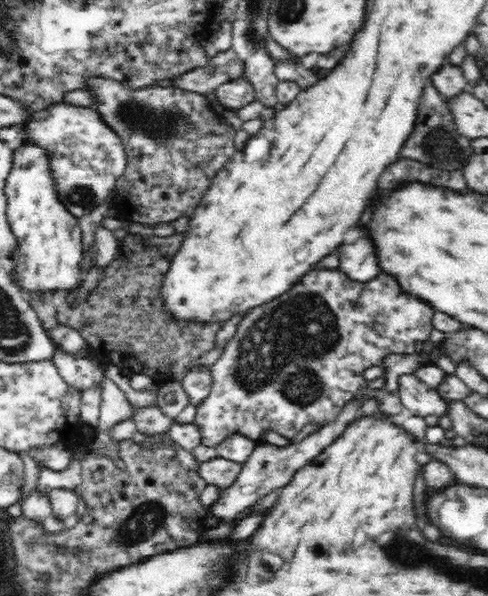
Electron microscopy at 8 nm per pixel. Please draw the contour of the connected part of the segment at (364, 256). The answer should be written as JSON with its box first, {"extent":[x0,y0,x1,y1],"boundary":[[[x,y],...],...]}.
{"extent":[340,238,381,282],"boundary":[[[361,238],[355,244],[343,246],[340,251],[341,268],[353,279],[365,282],[381,272],[375,242]]]}

